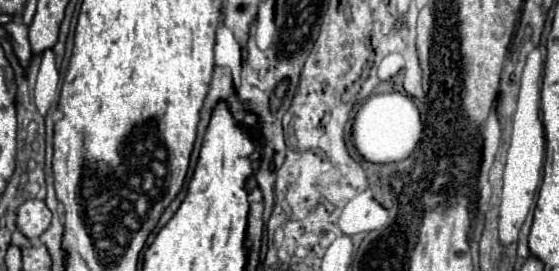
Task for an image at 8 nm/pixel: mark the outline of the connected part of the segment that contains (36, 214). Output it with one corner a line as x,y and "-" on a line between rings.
28,199
16,211
16,229
32,241
38,239
50,227
50,219
52,213
44,201

